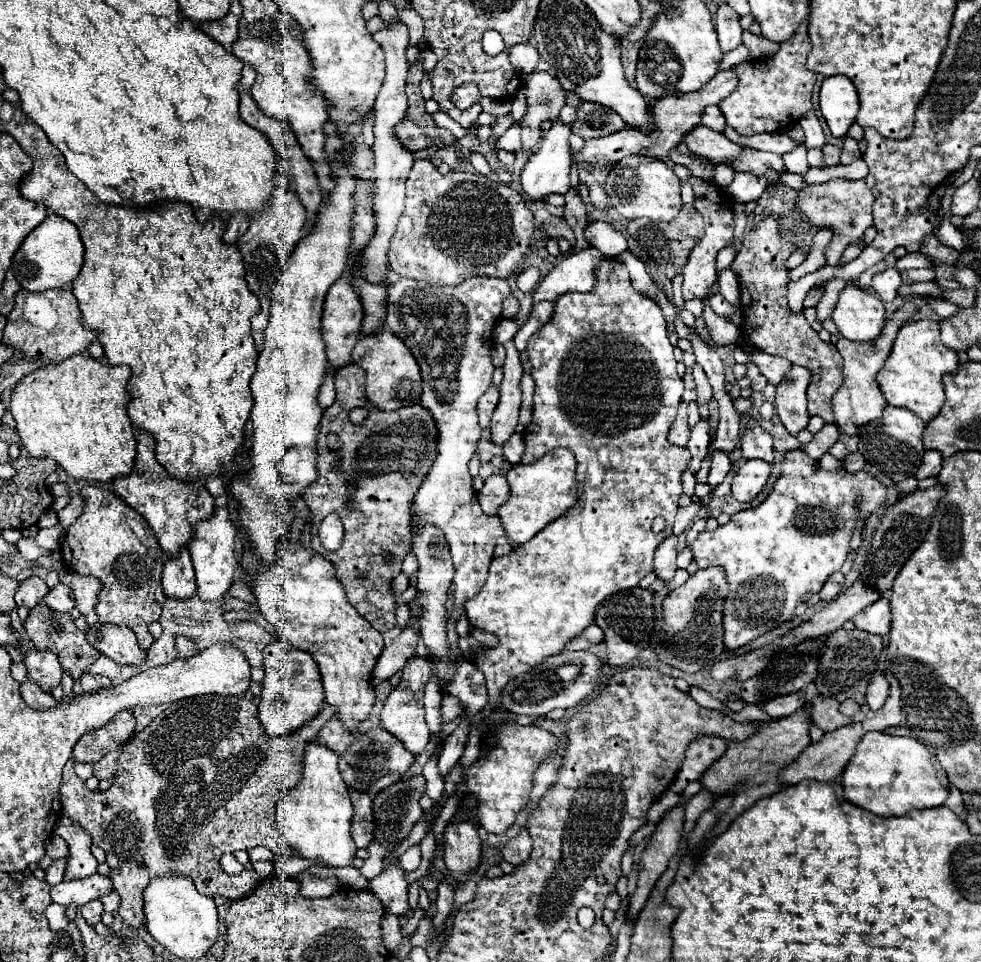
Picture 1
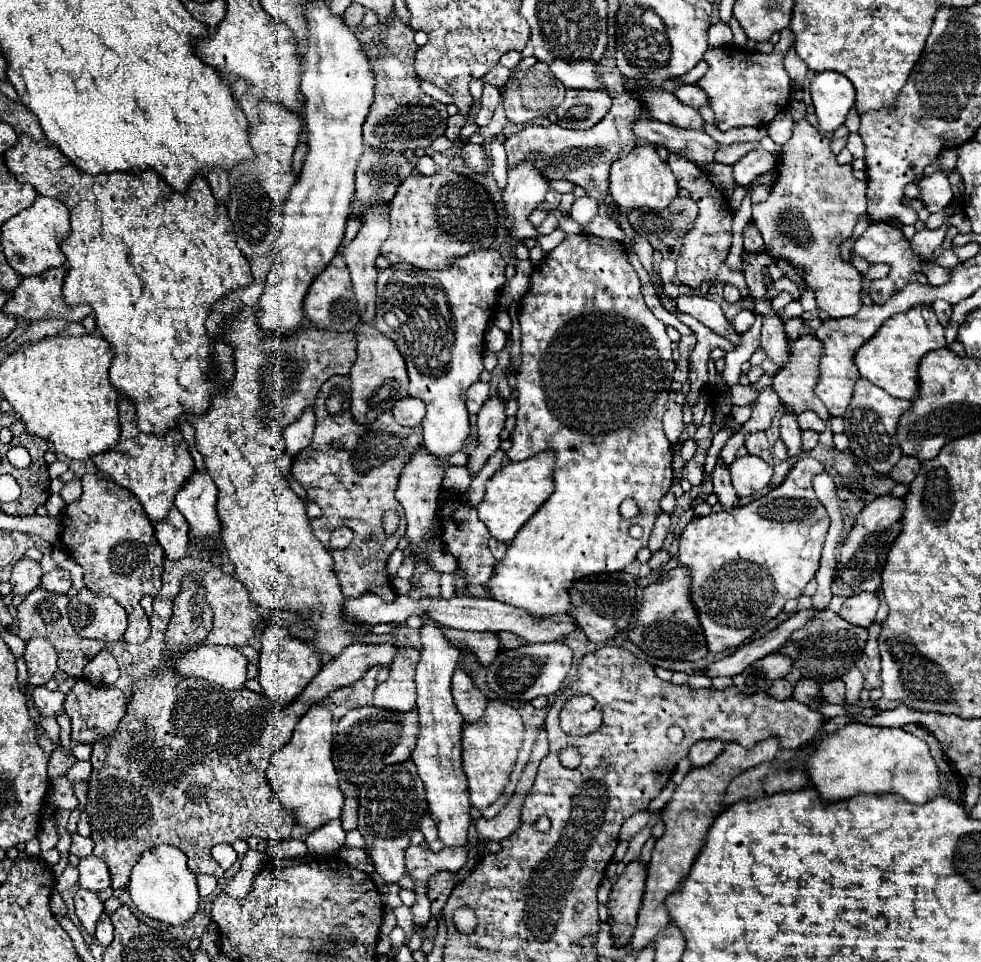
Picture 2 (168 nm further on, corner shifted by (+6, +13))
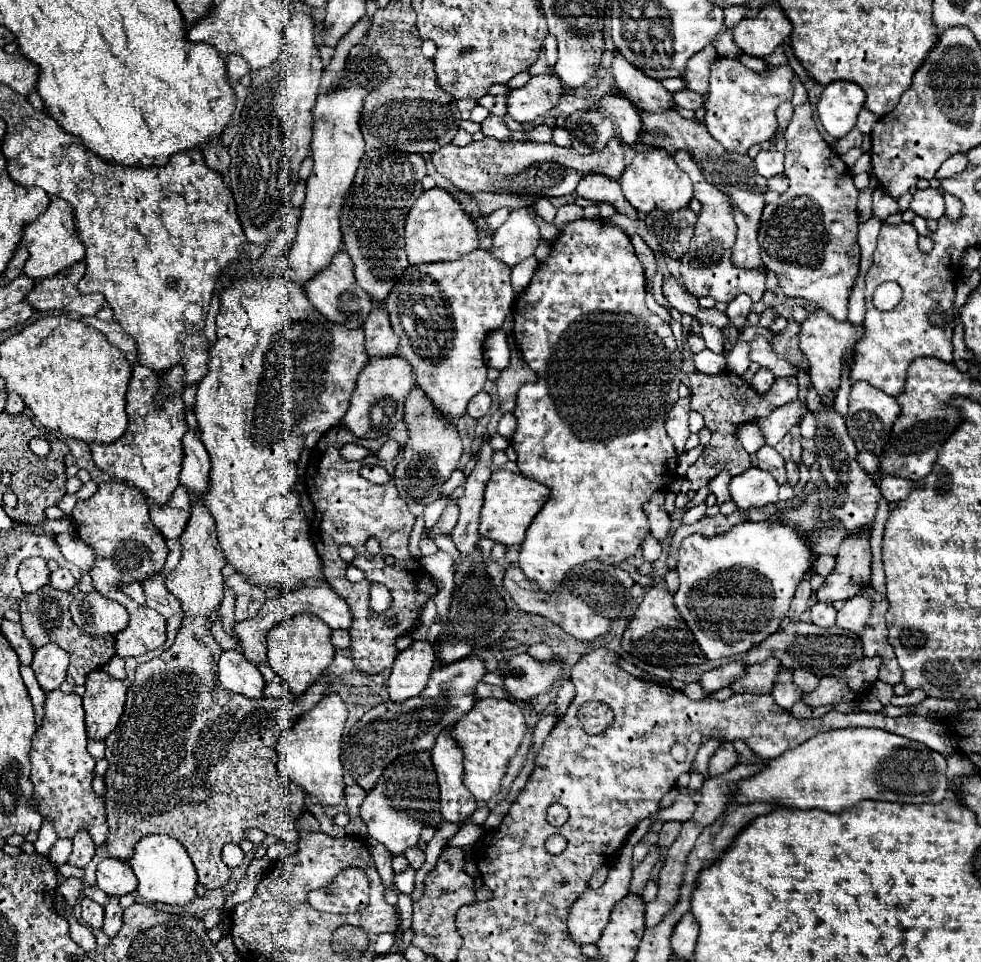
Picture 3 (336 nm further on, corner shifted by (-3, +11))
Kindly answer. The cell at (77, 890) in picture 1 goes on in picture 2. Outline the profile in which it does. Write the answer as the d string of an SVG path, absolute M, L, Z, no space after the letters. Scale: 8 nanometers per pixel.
M89 855L89 857L81 859L81 863L79 863L77 869L79 869L79 885L83 889L89 889L89 891L95 891L97 893L101 889L111 887L109 869L95 855Z

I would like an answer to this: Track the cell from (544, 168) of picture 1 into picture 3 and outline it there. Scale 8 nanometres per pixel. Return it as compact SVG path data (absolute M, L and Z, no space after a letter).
M534 207L514 209L504 225L500 225L494 233L492 253L500 257L506 265L514 267L524 259L532 257L540 243L540 227L536 225Z

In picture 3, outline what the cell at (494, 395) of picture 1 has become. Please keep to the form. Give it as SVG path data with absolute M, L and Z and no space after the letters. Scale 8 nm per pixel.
M480 391L478 395L474 395L474 397L470 399L470 405L468 405L468 411L466 411L466 413L468 413L470 417L474 417L474 419L480 419L480 417L488 415L490 407L492 407L492 397L490 397L486 391Z

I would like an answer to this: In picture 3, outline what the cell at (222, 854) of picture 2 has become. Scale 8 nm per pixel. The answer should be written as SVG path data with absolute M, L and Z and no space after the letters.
M226 845L222 849L222 861L228 867L240 867L242 861L244 861L244 851L238 845Z

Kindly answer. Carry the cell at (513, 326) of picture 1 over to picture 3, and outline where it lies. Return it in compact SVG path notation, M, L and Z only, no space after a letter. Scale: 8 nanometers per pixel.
M496 329L486 337L486 361L490 367L496 367L500 371L508 367L510 349L506 343L506 333L502 329Z

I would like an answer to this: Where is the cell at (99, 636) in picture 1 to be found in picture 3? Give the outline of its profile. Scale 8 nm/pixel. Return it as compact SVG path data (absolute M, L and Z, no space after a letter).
M98 591L78 593L70 605L74 623L88 635L116 635L128 627L128 613L118 601L102 597Z

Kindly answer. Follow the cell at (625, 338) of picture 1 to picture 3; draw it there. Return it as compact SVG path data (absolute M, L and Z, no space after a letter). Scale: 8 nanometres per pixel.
M578 219L564 227L558 241L552 245L550 257L538 265L536 275L532 277L530 285L516 297L516 309L514 309L514 339L522 351L522 357L526 363L536 371L540 379L548 373L548 383L526 383L518 391L516 409L514 415L518 419L516 431L510 439L510 445L516 449L518 459L516 465L522 475L534 477L536 481L550 487L550 499L540 509L540 513L534 517L532 525L526 531L526 539L520 545L520 559L518 565L528 577L530 583L534 583L542 593L552 595L562 585L562 579L566 573L586 561L602 561L608 565L620 565L628 557L632 557L640 547L646 535L650 535L648 517L642 511L642 505L650 501L650 497L662 489L666 489L676 479L676 465L678 465L678 453L664 429L666 417L670 407L678 401L678 385L680 385L680 365L682 357L676 351L676 339L672 335L672 329L666 321L662 321L658 315L654 315L646 307L646 285L644 285L644 269L634 253L634 247L630 243L630 237L622 233L616 227L604 225L602 221L590 221L590 219Z

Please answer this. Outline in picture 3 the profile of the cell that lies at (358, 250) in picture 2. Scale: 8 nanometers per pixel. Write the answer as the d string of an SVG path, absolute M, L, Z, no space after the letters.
M372 303L372 311L364 323L366 351L370 357L394 355L398 351L398 337L392 331L384 303Z

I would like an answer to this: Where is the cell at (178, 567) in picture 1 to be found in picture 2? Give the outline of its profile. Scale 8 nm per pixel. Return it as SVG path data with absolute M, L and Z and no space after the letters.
M171 507L167 519L153 523L153 527L155 527L155 537L169 559L179 561L181 557L187 555L189 525L185 523L185 517L177 511L177 507Z

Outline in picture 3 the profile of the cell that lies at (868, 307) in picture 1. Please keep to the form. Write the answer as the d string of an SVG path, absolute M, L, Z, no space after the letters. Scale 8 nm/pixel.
M810 105L794 107L786 139L784 175L790 187L776 203L764 207L762 231L758 235L762 261L766 269L778 273L780 287L788 297L804 297L836 321L848 321L848 301L858 279L856 201L860 191L852 183L844 161L816 129Z

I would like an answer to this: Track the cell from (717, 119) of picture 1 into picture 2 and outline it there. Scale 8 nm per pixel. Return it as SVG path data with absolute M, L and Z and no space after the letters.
M681 85L681 87L677 87L677 91L673 91L673 95L677 95L677 99L681 99L681 103L685 103L693 109L699 109L701 105L709 103L705 91L697 85Z

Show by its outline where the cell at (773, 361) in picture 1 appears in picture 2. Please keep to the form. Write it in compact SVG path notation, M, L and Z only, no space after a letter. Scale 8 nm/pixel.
M681 295L675 301L675 307L681 311L681 313L689 313L693 315L695 319L699 319L705 327L709 327L711 331L715 331L717 335L733 341L735 345L739 345L741 341L741 335L731 327L731 323L725 319L721 307L711 301L711 299L705 299L701 295Z

